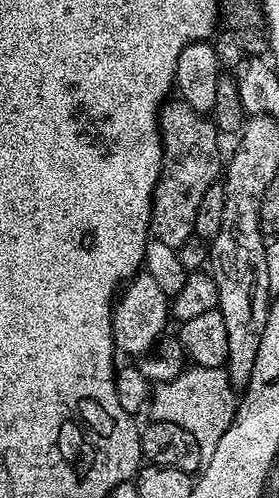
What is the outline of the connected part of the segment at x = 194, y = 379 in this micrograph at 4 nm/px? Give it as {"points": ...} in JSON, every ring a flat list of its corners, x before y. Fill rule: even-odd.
{"points":[[192,365,184,369,176,379,158,383,149,395,150,417,157,422,181,424,185,432,193,432,203,459,213,456,217,440,225,436,229,424,235,419,236,409,237,394,231,385,231,379,227,377,226,369,222,366,205,368]]}

